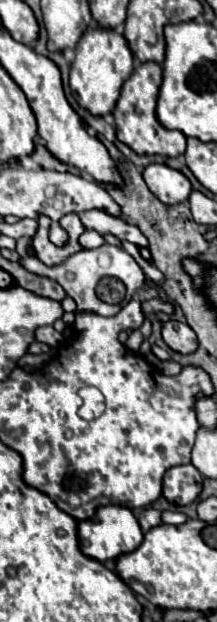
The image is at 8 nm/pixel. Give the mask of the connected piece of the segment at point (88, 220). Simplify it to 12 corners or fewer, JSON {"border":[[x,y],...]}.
{"border":[[98,209],[78,217],[88,231],[148,247],[138,227]]}

